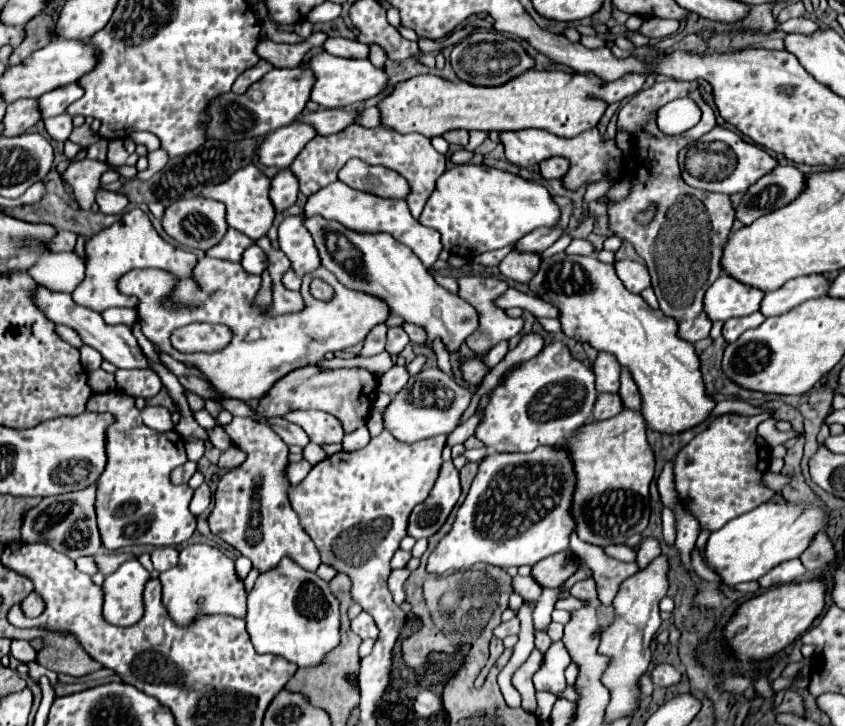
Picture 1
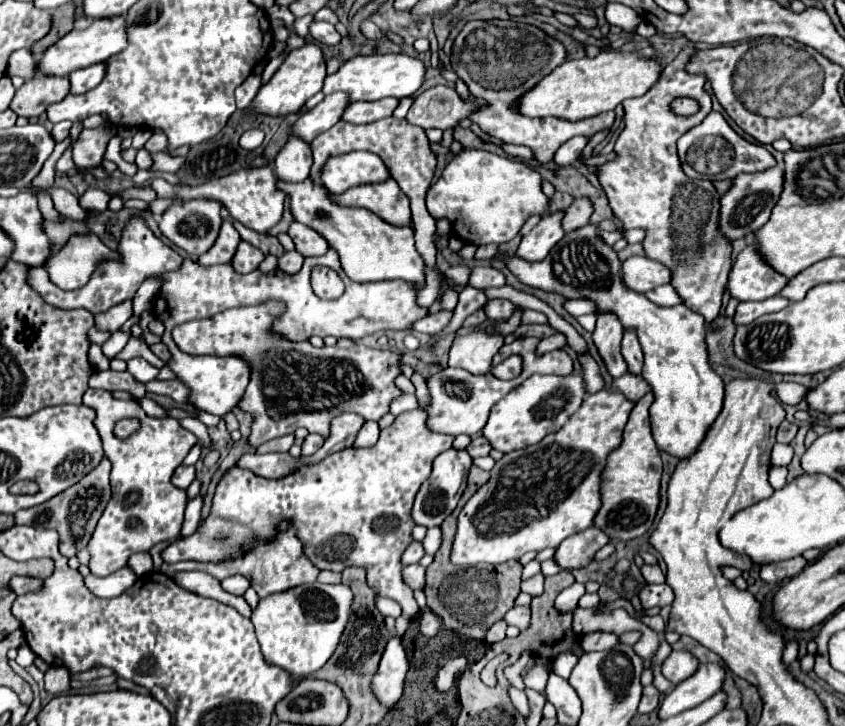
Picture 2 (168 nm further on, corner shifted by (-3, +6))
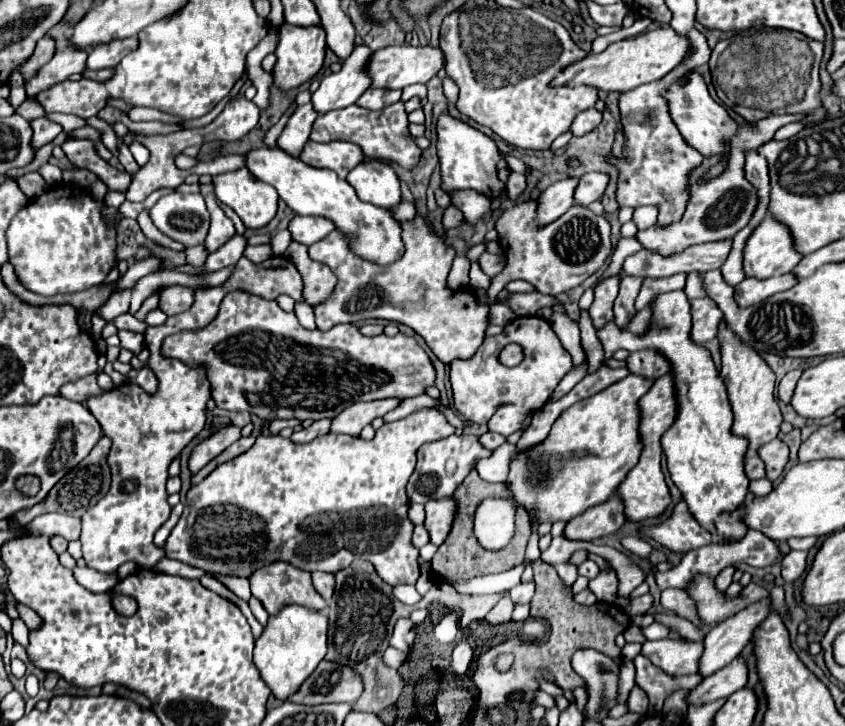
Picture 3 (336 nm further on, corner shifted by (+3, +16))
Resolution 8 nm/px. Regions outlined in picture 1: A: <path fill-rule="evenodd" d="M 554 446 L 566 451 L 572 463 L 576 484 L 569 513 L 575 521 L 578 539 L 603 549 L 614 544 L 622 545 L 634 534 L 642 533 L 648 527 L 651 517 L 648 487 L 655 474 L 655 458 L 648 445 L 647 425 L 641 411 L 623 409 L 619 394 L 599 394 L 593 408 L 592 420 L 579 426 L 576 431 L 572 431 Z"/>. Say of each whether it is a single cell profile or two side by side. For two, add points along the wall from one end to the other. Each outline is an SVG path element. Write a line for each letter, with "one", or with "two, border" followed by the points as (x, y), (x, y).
A: two, border (623, 409), (618, 414), (607, 419), (592, 420)

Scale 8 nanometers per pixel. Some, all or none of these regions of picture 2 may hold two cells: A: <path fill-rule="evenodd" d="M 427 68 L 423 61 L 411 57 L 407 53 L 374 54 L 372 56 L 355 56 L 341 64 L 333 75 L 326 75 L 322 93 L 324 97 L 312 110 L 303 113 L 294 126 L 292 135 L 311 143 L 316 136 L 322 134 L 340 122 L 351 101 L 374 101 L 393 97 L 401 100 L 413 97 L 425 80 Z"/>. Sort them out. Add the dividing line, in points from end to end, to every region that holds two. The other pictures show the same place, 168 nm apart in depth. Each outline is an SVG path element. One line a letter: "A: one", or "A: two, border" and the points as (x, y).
A: two, border (324, 95), (333, 92), (344, 92), (352, 100)

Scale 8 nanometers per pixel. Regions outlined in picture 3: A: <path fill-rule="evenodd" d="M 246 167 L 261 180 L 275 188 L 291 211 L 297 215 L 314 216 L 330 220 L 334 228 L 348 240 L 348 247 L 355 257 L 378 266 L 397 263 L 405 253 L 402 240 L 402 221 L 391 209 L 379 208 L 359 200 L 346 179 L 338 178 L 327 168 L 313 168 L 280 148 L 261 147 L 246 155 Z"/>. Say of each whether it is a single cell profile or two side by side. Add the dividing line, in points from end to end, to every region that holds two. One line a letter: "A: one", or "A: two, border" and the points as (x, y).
A: one

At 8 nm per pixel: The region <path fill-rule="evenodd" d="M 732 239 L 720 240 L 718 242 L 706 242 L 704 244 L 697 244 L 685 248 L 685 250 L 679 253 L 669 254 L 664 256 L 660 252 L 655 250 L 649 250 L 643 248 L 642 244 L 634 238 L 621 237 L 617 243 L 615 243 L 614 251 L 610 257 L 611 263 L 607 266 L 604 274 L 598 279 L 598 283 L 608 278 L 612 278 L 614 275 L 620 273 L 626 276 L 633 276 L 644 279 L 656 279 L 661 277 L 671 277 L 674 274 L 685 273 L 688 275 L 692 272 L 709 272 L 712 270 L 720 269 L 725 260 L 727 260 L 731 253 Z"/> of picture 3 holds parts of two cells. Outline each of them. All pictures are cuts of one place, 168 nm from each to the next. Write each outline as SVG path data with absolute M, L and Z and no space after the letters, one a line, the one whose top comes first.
M621 237L620 240L615 243L614 251L612 251L612 256L610 257L611 263L609 263L607 270L605 270L604 274L598 279L598 283L622 273L622 264L624 264L625 258L641 250L641 248L642 244L636 240L636 237Z
M732 239L720 240L718 242L706 242L685 248L679 253L669 254L664 256L655 250L641 248L634 254L625 258L622 264L622 274L644 279L656 279L661 277L671 277L674 274L685 273L688 275L692 272L709 272L720 269L725 260L731 253Z

